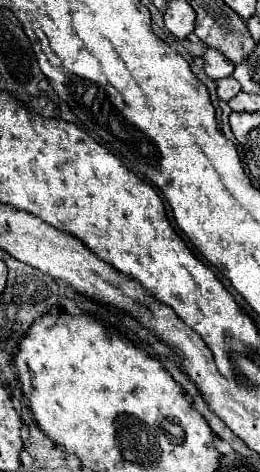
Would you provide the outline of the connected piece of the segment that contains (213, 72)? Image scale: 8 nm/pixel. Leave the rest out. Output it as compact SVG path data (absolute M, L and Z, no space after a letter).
M208 48L202 58L204 58L204 72L208 74L208 78L220 80L220 78L232 76L234 64L222 52L218 52L214 48Z

